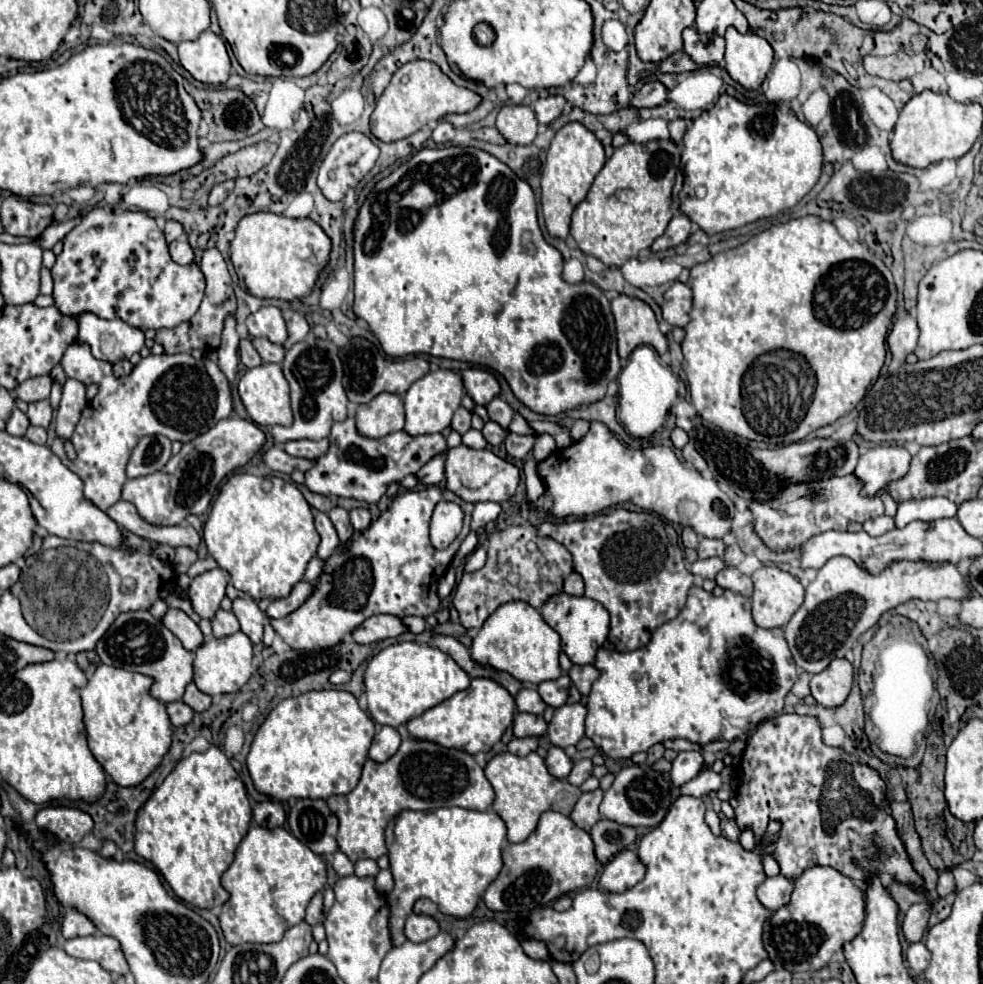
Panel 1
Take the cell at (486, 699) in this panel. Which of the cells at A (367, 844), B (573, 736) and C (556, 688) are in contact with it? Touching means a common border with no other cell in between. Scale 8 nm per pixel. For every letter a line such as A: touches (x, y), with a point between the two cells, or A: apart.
A: touches (444, 747)
B: apart
C: apart

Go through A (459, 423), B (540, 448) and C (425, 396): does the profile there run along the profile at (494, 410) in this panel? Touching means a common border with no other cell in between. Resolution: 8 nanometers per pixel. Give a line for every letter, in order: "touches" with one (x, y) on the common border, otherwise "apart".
A: apart
B: apart
C: apart

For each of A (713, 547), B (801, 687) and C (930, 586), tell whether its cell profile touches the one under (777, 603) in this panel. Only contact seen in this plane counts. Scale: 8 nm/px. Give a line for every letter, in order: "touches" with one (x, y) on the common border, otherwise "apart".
A: apart
B: apart
C: touches (796, 610)

